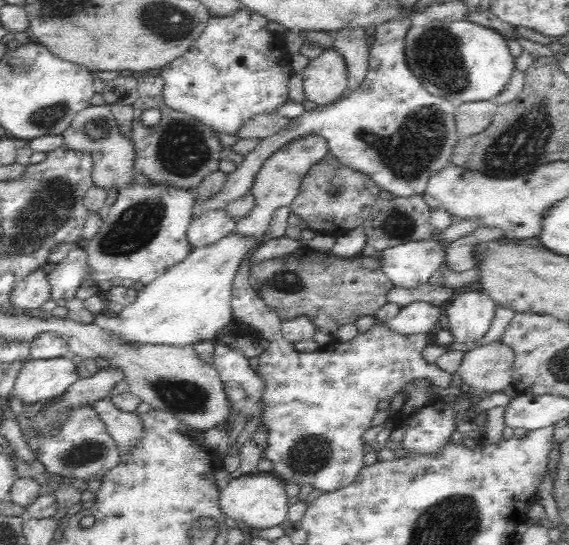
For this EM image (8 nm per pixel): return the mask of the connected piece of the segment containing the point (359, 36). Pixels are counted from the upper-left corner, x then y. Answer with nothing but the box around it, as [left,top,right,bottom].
[332,28,369,103]

